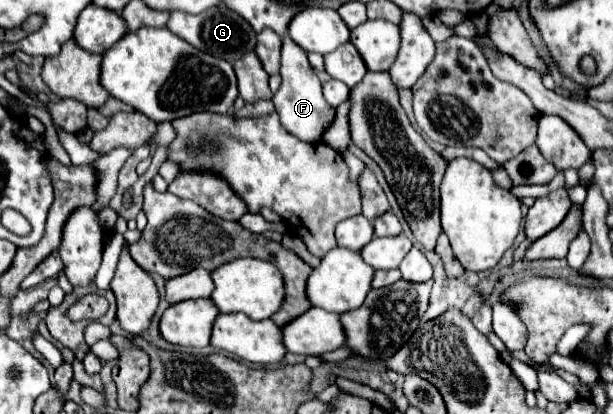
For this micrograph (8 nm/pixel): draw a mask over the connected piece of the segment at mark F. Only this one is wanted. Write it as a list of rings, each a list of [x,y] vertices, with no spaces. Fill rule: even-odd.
[[[289,36],[283,38],[283,48],[281,48],[281,78],[283,82],[277,94],[273,94],[273,104],[281,118],[283,128],[287,128],[287,132],[291,132],[303,142],[309,144],[321,142],[323,132],[331,126],[335,118],[335,108],[325,102],[321,94],[321,82],[307,60],[307,52],[299,48]]]

